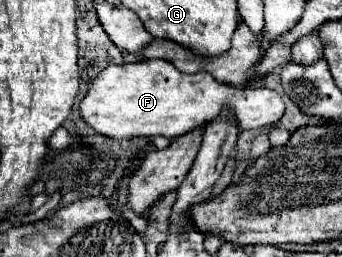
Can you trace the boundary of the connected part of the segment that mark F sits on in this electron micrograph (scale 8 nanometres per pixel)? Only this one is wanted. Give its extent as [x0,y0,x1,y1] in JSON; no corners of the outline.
[80,60,284,138]

